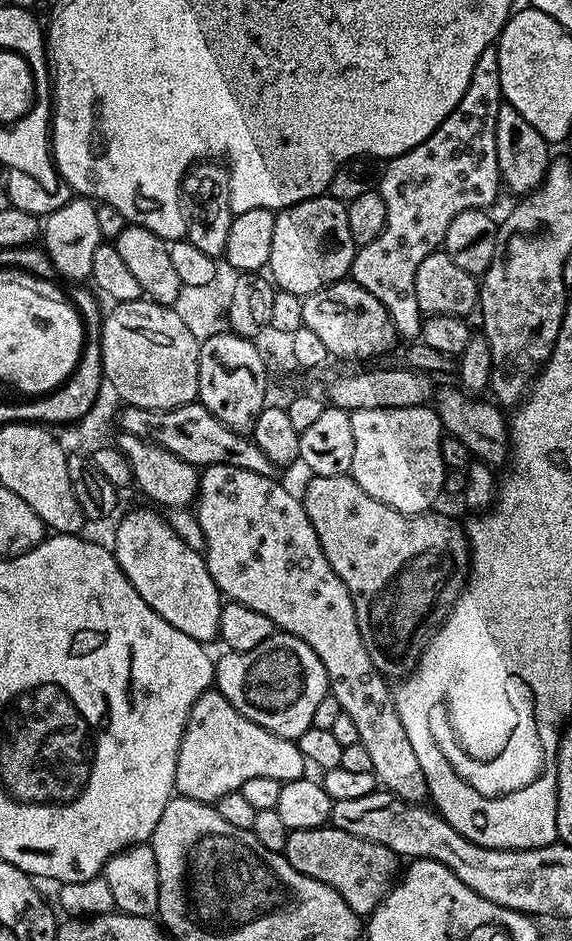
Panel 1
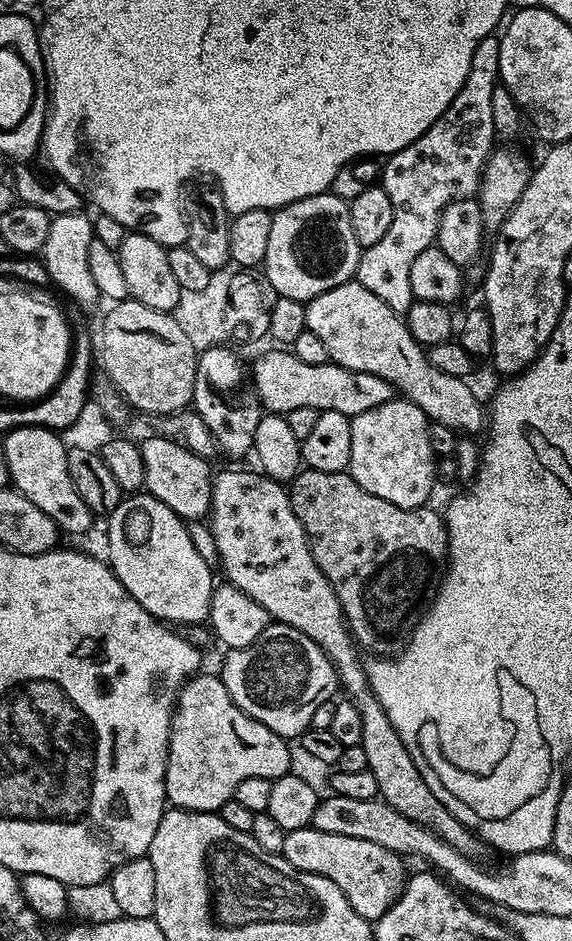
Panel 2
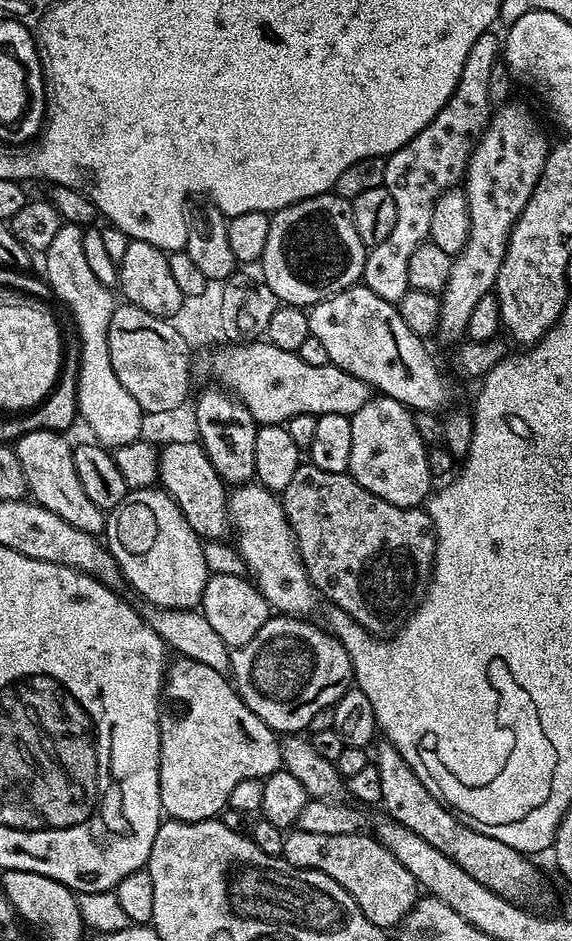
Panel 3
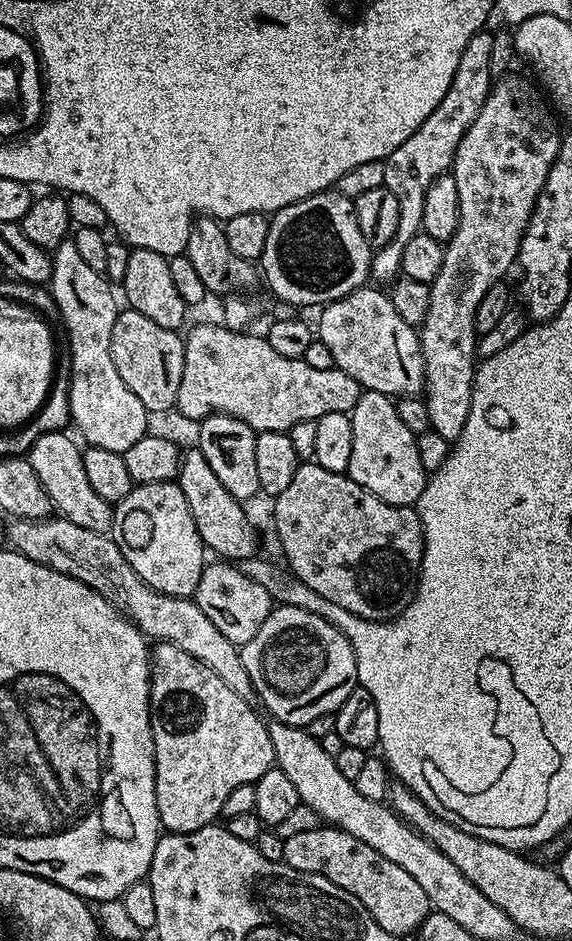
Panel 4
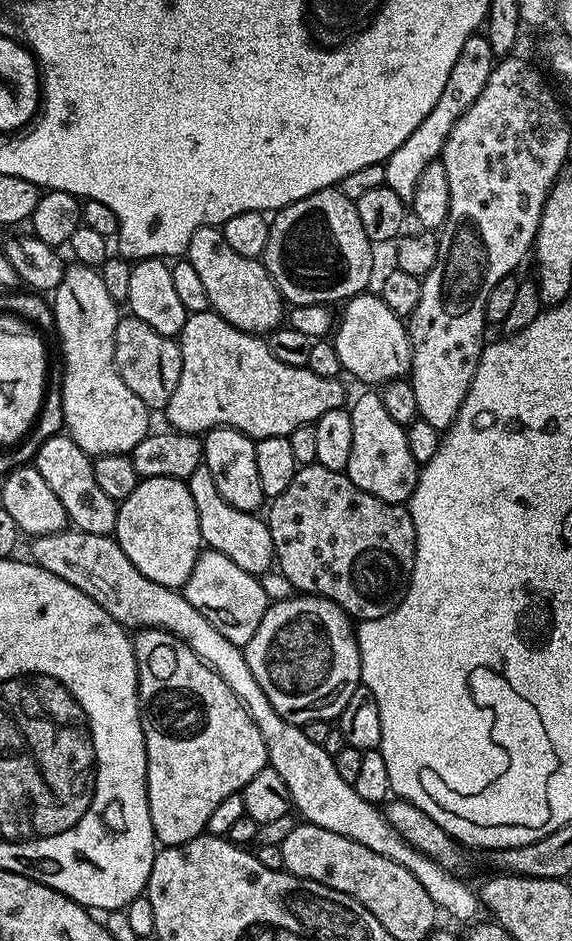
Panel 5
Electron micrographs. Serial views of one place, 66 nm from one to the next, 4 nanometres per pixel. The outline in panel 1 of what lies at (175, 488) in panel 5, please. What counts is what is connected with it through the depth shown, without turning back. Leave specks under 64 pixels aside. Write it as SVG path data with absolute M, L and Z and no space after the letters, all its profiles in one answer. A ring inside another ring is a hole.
M136 508L119 517L114 551L122 574L126 574L130 586L146 598L146 606L162 614L174 630L182 630L182 634L190 634L190 638L201 642L215 641L220 634L222 597L214 578L210 578L208 563L201 553L190 550L190 546L174 534L159 511L148 508Z

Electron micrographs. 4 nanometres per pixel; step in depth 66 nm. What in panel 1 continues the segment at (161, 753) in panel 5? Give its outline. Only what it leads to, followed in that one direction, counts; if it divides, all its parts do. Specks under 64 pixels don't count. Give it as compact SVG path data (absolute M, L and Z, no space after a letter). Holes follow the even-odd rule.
M209 690L194 702L188 715L182 746L178 750L175 791L191 800L215 805L223 796L239 792L249 778L278 778L281 782L298 780L305 775L304 768L306 769L306 761L295 740L275 736L262 726L250 722L250 718L234 710L232 703L219 690Z

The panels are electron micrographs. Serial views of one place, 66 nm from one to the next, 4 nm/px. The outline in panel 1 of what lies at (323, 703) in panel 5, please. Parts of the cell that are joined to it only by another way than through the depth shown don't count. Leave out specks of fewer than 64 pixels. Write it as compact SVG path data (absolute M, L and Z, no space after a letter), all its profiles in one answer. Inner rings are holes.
M276 630L266 642L254 646L254 650L228 650L223 654L225 656L214 664L214 684L232 703L234 710L287 740L297 740L312 727L314 709L324 696L329 695L328 675L318 654L314 654L302 638Z

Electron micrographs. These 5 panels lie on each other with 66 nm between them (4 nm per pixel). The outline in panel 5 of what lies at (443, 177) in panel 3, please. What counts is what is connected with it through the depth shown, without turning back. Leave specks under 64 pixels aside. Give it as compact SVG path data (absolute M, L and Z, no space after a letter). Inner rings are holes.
M477 34L466 38L450 70L450 78L446 78L446 90L442 90L438 102L434 102L434 110L430 110L430 114L418 122L418 130L414 130L414 134L410 134L410 138L406 138L406 142L402 142L402 146L398 146L398 150L394 150L394 154L390 154L383 163L384 183L390 190L394 190L394 194L398 194L398 198L410 202L416 197L418 178L422 178L425 170L441 159L450 132L454 130L458 118L462 118L466 110L474 106L478 94L482 94L496 59L487 35Z

